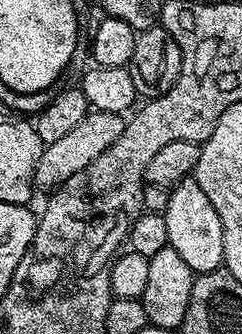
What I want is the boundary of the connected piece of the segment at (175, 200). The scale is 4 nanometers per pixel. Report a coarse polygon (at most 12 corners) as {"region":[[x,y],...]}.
{"region":[[190,176],[169,191],[169,245],[197,274],[222,269],[223,224]]}

